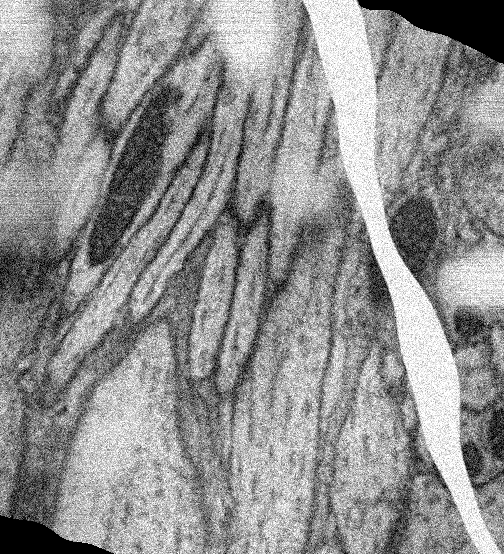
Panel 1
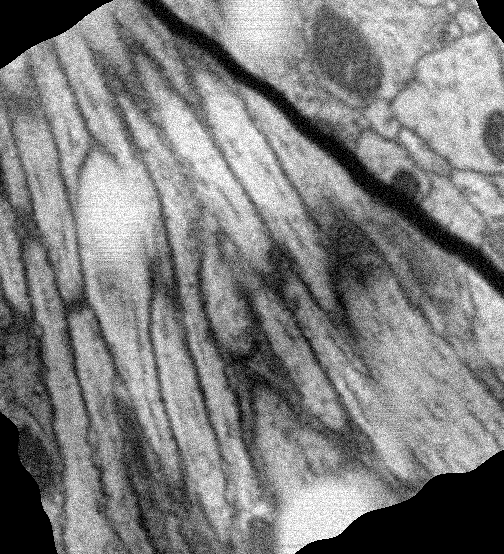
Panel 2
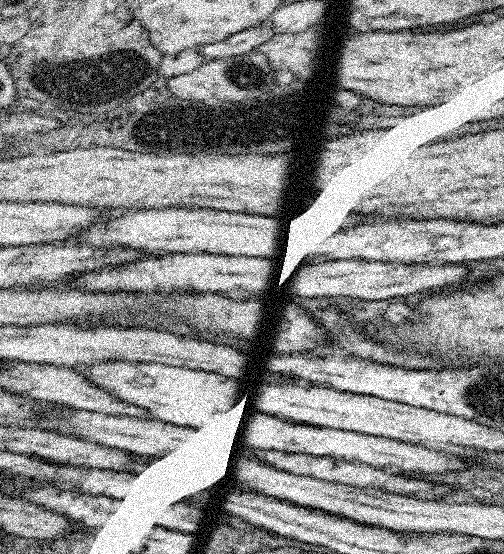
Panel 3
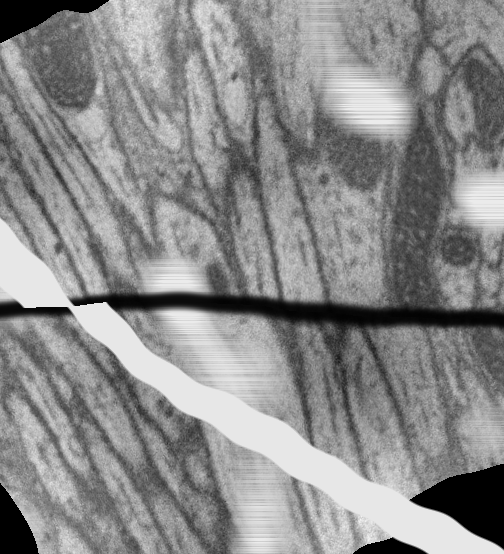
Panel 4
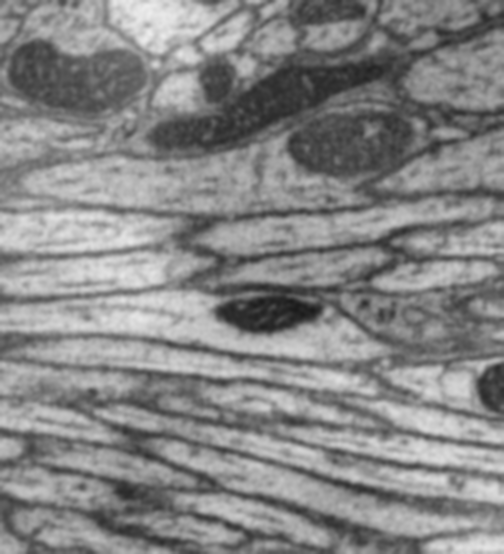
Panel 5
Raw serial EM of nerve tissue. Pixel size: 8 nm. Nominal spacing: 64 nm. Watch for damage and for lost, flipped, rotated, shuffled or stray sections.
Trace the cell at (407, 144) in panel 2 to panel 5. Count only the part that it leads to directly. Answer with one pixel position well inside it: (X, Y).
(223, 39)

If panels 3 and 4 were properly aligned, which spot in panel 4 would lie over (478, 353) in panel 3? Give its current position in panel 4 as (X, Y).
(113, 81)

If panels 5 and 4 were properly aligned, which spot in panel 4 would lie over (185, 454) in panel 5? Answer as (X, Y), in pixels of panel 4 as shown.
(100, 397)

